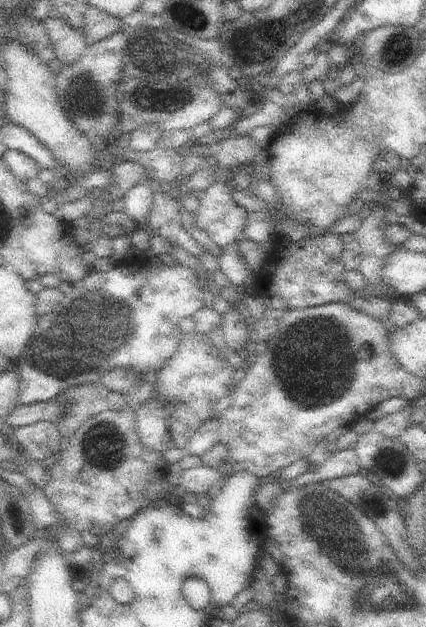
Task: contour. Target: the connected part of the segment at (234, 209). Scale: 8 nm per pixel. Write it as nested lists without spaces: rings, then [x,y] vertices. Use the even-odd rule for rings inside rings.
[[[214,183],[204,193],[194,193],[198,197],[198,209],[192,213],[194,225],[204,231],[212,243],[226,247],[234,241],[244,241],[244,227],[248,221],[248,211],[244,211],[234,199],[232,191]]]

